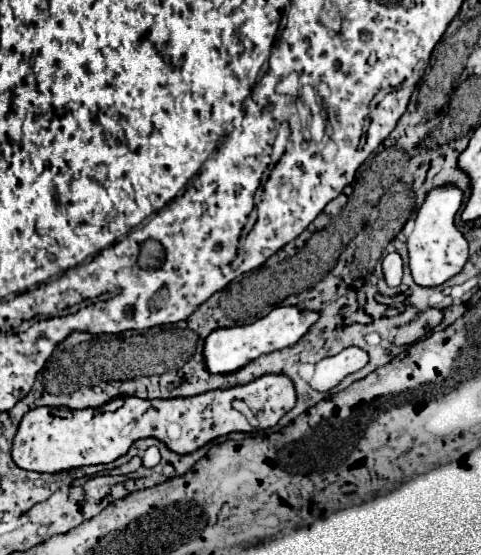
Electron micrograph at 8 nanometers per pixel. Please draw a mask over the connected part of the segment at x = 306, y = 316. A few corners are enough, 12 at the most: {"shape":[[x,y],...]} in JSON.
{"shape":[[277,306],[253,324],[215,328],[209,374],[231,374],[297,344],[319,312]]}

